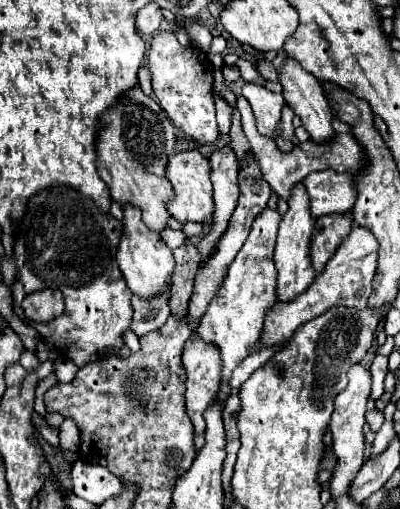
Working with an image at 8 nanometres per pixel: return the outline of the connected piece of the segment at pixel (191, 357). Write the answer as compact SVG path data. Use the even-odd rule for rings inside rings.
M192 335L184 345L182 363L184 363L186 375L188 375L188 379L186 379L186 413L192 419L194 433L200 435L200 433L204 433L204 411L208 409L212 399L216 397L218 385L220 385L220 379L222 379L220 351L216 349L216 345L202 341L198 335Z

